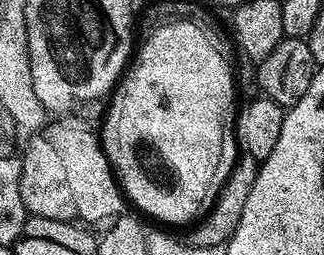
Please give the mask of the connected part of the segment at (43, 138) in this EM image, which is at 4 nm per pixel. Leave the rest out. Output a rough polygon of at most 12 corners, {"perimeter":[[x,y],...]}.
{"perimeter":[[71,120],[27,141],[28,215],[120,217],[125,198],[100,135]]}

